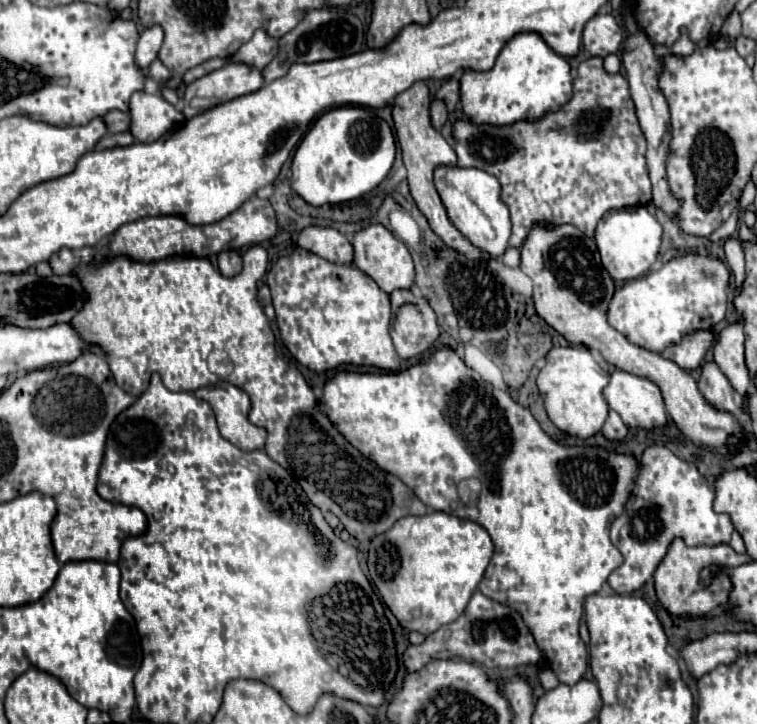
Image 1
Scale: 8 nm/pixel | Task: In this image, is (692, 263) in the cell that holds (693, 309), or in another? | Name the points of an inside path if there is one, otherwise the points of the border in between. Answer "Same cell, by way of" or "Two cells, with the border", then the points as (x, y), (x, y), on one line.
Same cell, by way of (696, 308)

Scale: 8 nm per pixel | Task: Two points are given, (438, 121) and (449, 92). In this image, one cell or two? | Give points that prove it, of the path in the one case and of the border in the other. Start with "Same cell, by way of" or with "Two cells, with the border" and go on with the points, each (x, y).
Two cells, with the border (434, 97), (436, 99), (444, 100), (449, 112)

